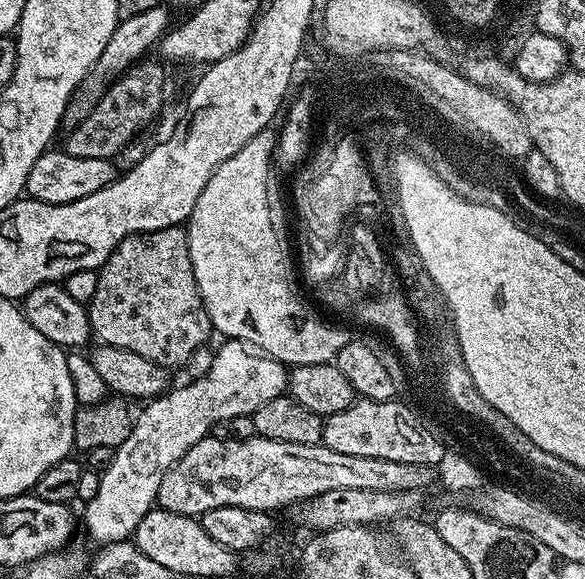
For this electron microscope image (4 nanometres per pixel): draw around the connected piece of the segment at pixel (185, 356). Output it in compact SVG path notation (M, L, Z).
M170 226L169 228L161 228L154 230L148 234L134 234L125 240L121 240L121 244L117 244L117 248L109 256L109 260L105 260L105 264L99 267L97 271L97 292L93 292L93 300L87 306L87 315L91 321L91 333L104 346L115 346L118 349L128 349L129 352L137 352L138 355L151 360L157 365L166 368L183 368L197 348L208 345L207 337L213 334L213 327L209 320L209 312L205 312L205 304L201 300L201 292L197 288L197 280L193 276L193 260L189 256L189 244L187 243L187 232L183 226Z

